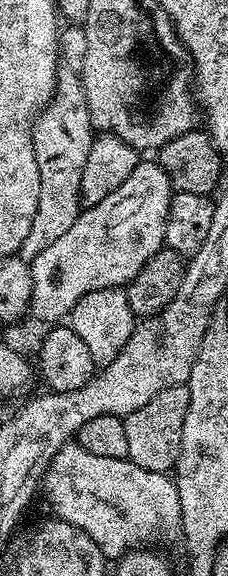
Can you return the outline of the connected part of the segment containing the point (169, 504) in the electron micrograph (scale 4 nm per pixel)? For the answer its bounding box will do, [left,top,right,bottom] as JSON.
[41,444,181,560]

